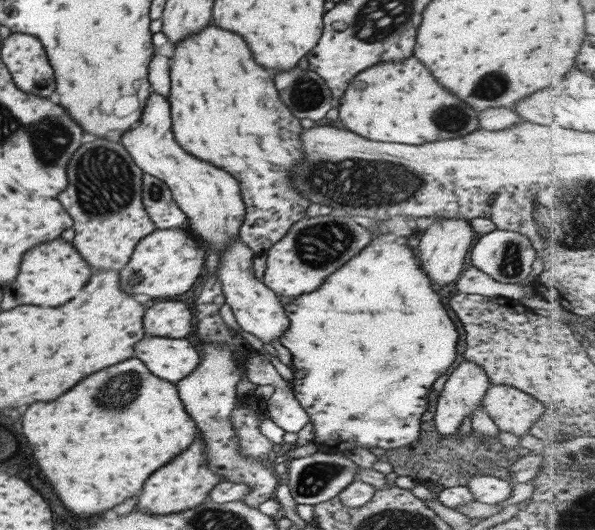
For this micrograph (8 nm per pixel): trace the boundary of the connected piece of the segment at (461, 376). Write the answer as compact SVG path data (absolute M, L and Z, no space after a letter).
M461 361L447 377L437 395L433 421L436 430L445 437L453 435L465 415L481 404L490 385L485 372L471 361Z

